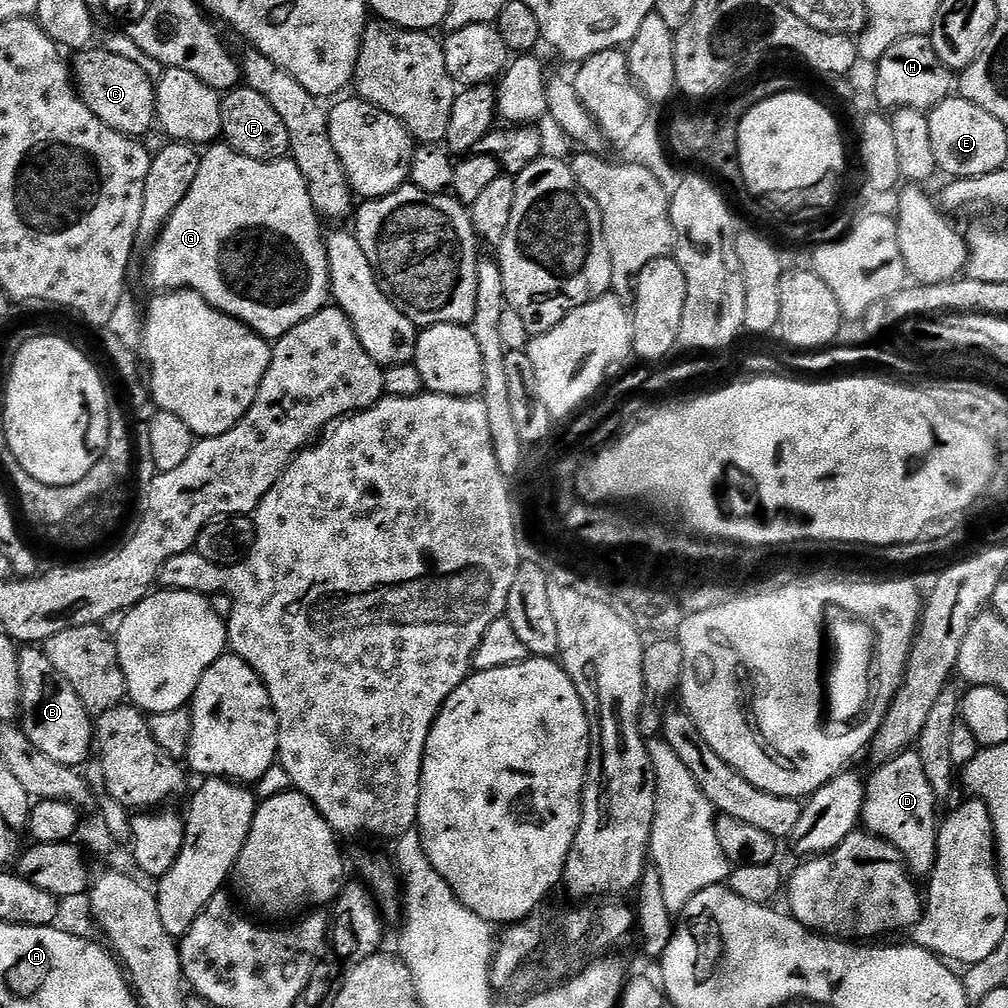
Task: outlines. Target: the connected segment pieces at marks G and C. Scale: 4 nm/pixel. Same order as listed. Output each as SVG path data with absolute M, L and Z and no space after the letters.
M217 142L200 157L198 178L194 178L194 186L190 186L190 194L182 198L182 206L174 210L170 222L162 230L162 234L150 249L152 261L148 264L148 272L152 275L152 284L156 290L179 290L189 288L191 292L202 294L210 306L220 312L241 320L248 328L253 328L259 336L269 342L275 342L285 336L298 322L306 322L318 310L326 307L330 300L330 270L328 269L328 246L325 229L320 229L321 217L316 214L314 202L310 202L310 190L306 190L306 182L302 178L302 170L290 158L283 160L255 160L239 156L234 149L223 142Z
M89 46L70 60L70 73L80 100L110 130L124 136L144 138L156 124L156 86L135 62L121 58L107 47Z

